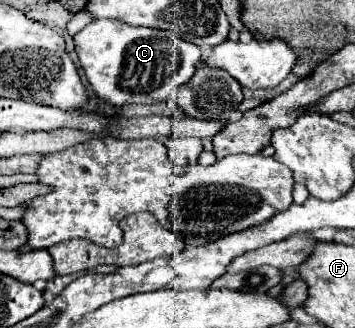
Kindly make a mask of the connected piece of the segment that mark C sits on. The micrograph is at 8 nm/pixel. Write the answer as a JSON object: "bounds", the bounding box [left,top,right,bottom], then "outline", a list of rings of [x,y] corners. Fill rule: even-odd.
{"bounds":[73,18,201,108],"outline":[[[99,18],[87,24],[73,40],[95,96],[117,108],[167,100],[179,86],[191,80],[201,62],[201,48],[177,38],[171,30],[129,26],[113,18]]]}

